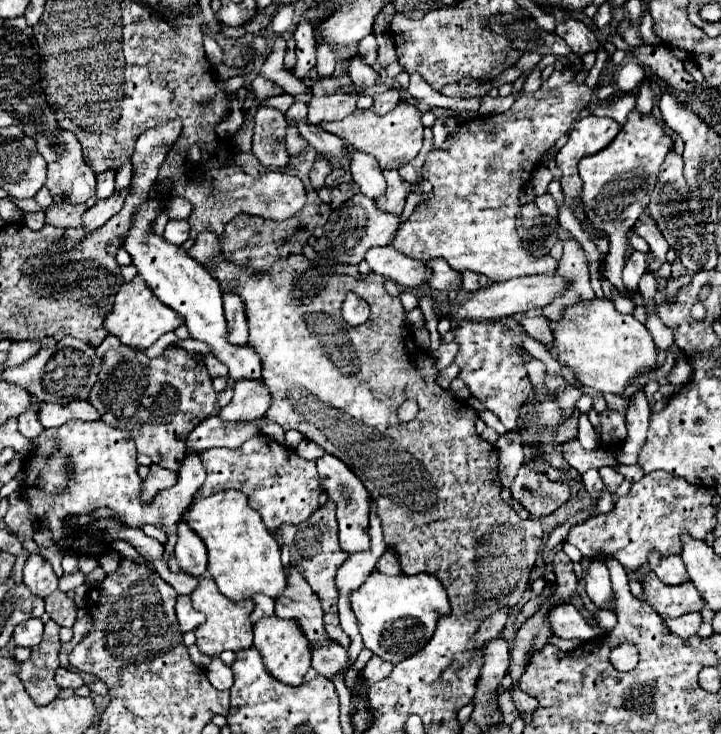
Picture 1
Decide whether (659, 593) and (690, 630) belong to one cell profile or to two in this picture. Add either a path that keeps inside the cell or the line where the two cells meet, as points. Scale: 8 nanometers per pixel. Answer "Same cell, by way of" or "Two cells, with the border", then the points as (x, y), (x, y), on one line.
Two cells, with the border (665, 619), (676, 619), (680, 616), (683, 616), (684, 614), (690, 614), (690, 612), (701, 612)

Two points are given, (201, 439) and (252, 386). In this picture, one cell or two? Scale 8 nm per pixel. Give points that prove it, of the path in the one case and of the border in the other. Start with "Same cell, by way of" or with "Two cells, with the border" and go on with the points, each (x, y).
Two cells, with the border (216, 414), (219, 416), (219, 419), (221, 419), (221, 421), (229, 423), (249, 423), (249, 421), (252, 420), (263, 420)

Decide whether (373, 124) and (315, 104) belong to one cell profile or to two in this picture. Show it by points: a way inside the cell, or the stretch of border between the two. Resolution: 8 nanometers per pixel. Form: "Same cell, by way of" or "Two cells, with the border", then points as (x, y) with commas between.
Two cells, with the border (319, 125), (320, 122), (340, 122), (344, 120), (346, 116), (349, 116), (350, 114), (354, 113), (357, 109)

